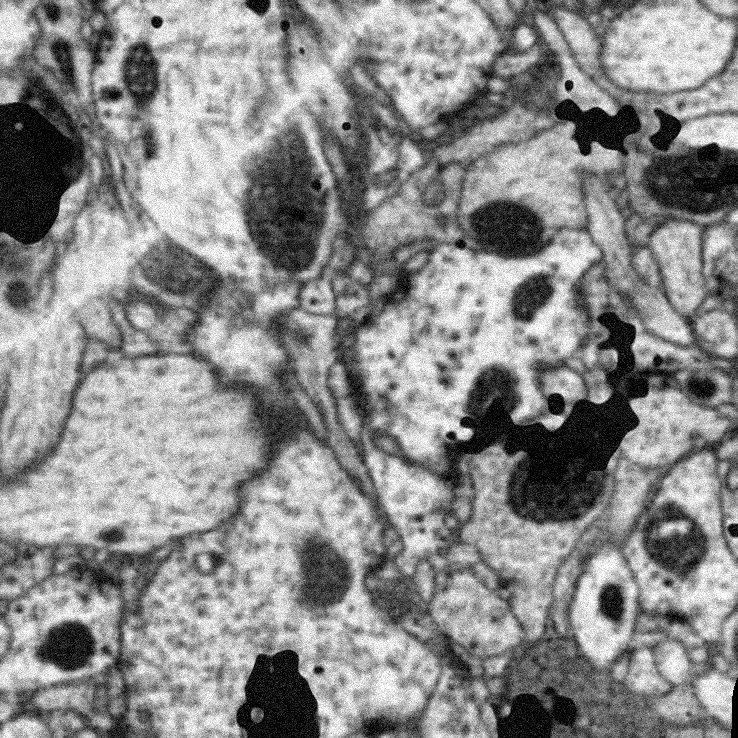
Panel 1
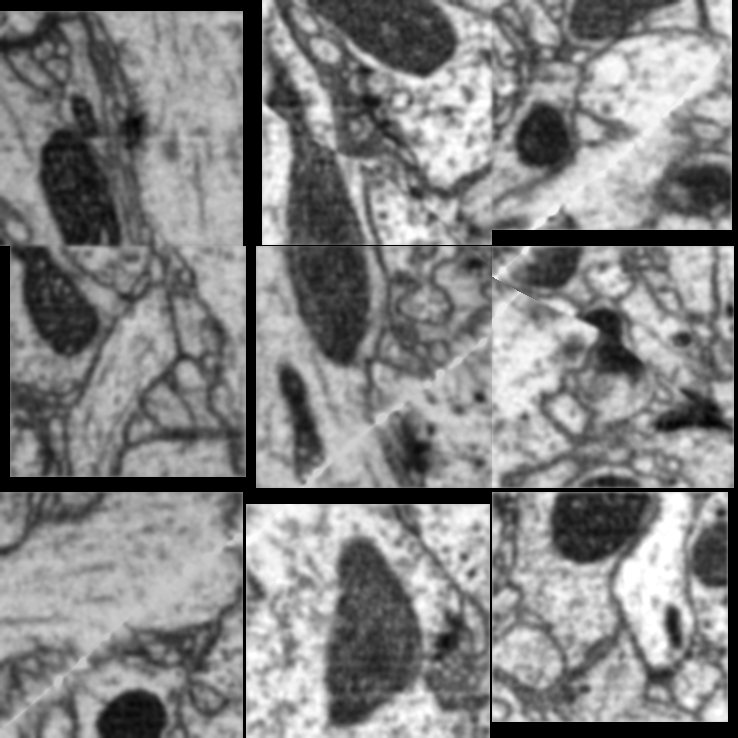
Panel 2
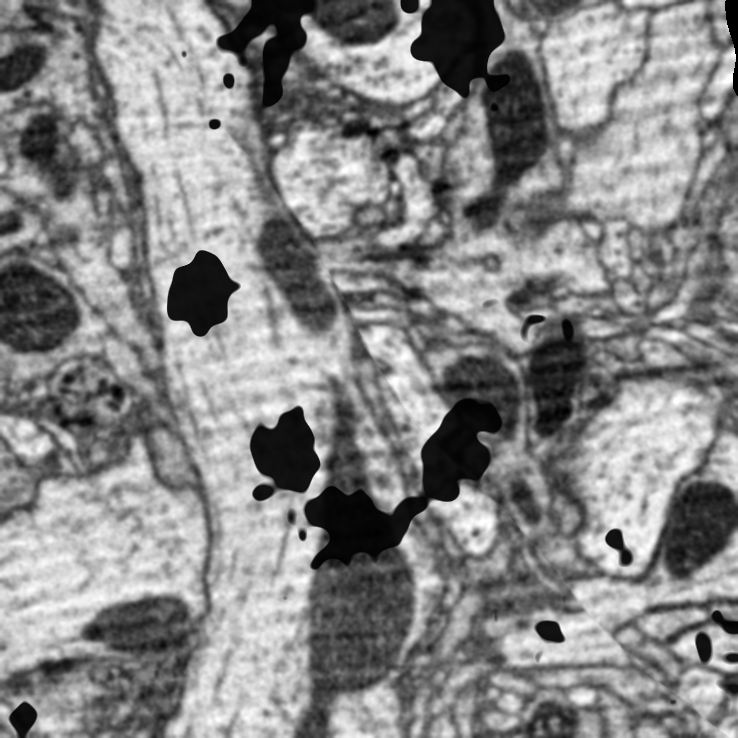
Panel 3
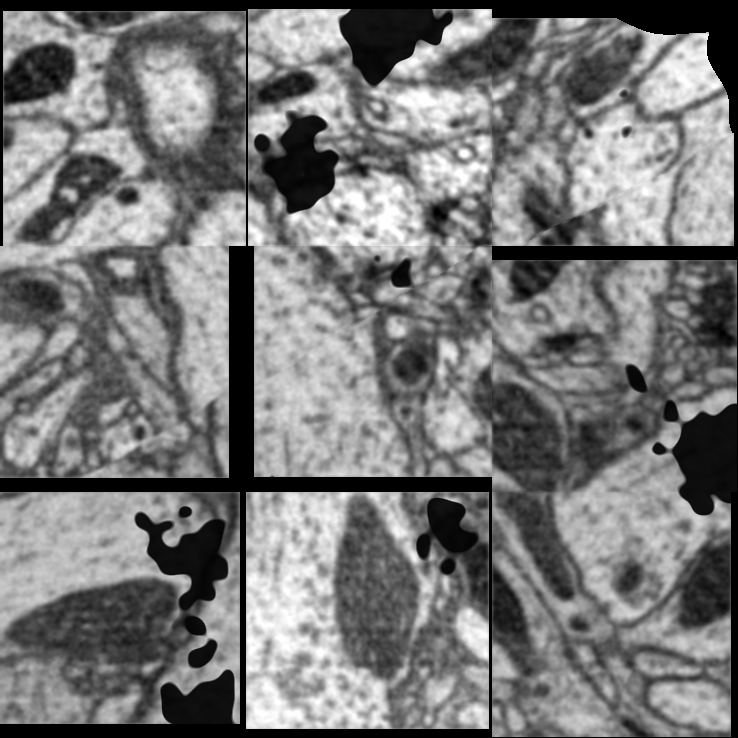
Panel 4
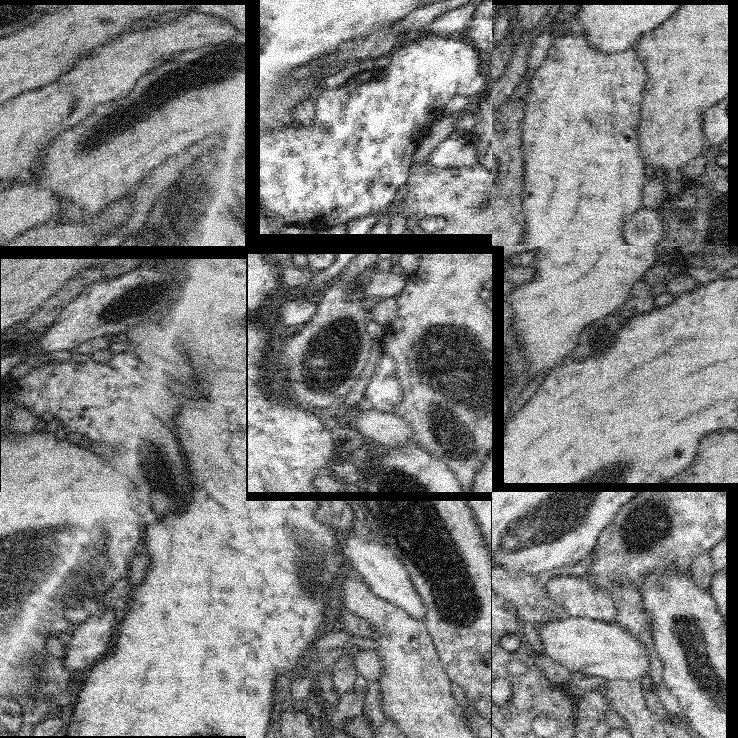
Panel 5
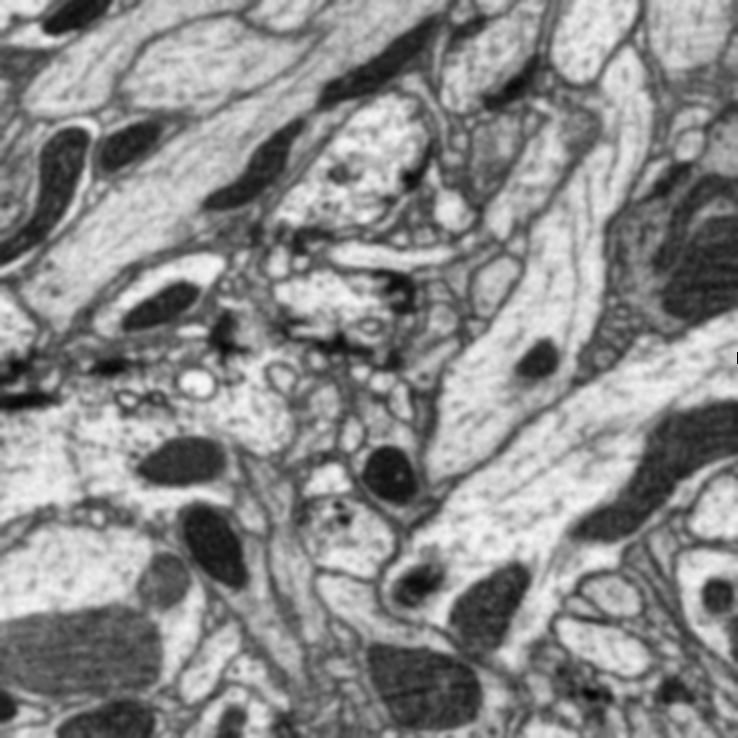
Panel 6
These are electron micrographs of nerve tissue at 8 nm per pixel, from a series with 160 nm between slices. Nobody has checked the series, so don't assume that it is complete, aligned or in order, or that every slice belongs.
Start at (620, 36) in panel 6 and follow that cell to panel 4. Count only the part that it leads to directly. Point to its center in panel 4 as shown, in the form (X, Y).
(703, 64)

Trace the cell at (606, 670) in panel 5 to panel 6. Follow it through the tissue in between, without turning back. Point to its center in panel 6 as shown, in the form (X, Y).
(603, 647)

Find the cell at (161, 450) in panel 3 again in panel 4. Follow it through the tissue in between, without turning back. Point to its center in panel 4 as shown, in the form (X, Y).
(195, 470)

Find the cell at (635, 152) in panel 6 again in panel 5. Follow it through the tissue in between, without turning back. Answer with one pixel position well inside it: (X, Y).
(583, 154)

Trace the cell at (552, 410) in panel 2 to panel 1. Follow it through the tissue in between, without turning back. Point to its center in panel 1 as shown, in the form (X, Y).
(564, 386)

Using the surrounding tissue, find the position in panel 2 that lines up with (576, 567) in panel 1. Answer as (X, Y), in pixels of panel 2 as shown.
(631, 595)

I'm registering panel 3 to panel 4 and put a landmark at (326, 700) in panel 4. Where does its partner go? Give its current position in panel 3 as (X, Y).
(308, 706)

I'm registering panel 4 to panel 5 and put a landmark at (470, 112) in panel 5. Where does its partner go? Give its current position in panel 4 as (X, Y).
(487, 212)

